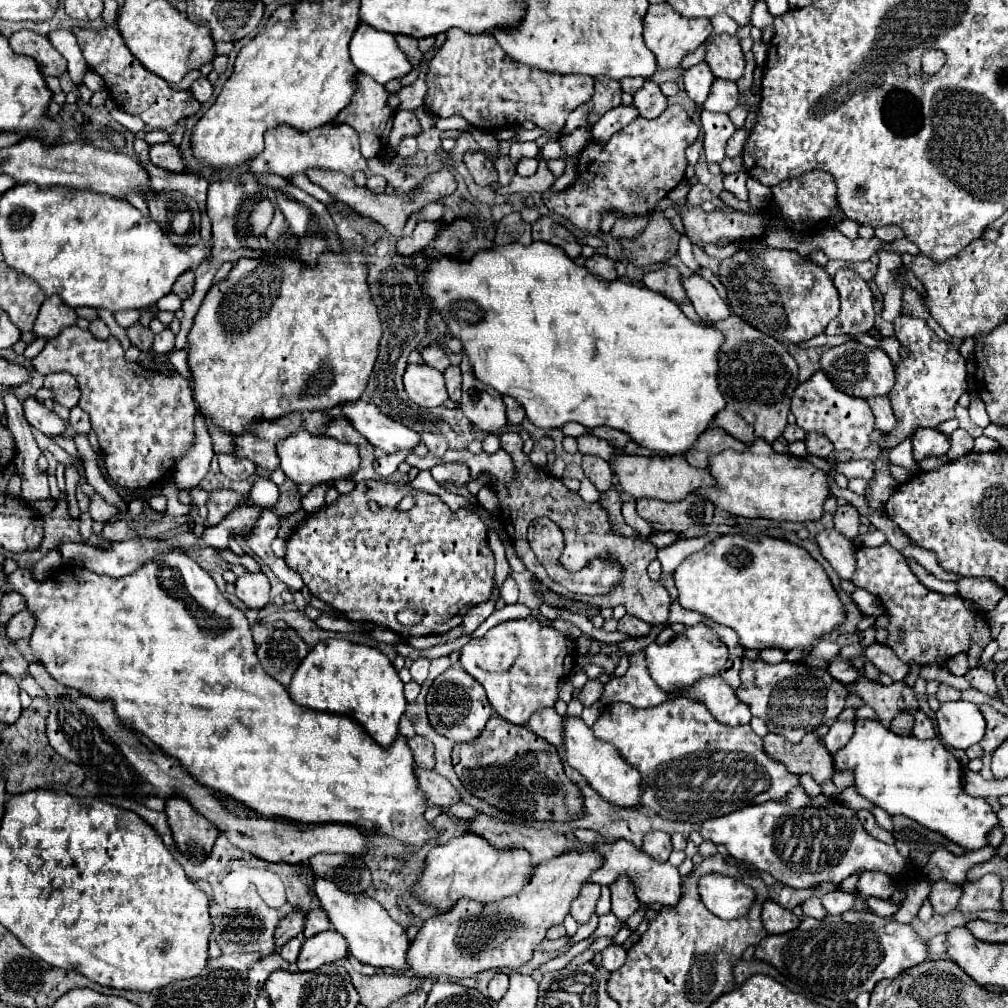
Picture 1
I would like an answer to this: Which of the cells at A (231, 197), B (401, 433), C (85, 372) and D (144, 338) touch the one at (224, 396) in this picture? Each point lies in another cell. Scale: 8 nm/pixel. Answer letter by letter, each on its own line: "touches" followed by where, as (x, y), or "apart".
A: touches (194, 316)
B: touches (350, 402)
C: touches (192, 396)
D: apart

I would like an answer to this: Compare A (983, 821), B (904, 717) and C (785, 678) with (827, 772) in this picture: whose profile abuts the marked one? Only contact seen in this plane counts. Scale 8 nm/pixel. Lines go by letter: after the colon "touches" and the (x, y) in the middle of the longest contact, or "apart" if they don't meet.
A: touches (833, 762)
B: apart
C: touches (801, 738)

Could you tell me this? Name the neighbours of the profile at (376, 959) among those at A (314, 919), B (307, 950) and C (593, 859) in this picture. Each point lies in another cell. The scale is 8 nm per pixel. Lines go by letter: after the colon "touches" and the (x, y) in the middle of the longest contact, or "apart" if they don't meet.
A: touches (327, 916)
B: touches (343, 937)
C: touches (405, 958)

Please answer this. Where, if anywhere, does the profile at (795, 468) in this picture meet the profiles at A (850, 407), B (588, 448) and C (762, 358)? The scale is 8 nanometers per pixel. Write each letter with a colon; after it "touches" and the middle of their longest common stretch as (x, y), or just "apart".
A: apart
B: apart
C: touches (760, 437)

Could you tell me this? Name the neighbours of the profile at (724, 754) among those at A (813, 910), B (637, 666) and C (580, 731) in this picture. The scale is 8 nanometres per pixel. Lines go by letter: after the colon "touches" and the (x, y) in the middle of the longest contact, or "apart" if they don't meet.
A: apart
B: touches (637, 706)
C: touches (623, 759)

